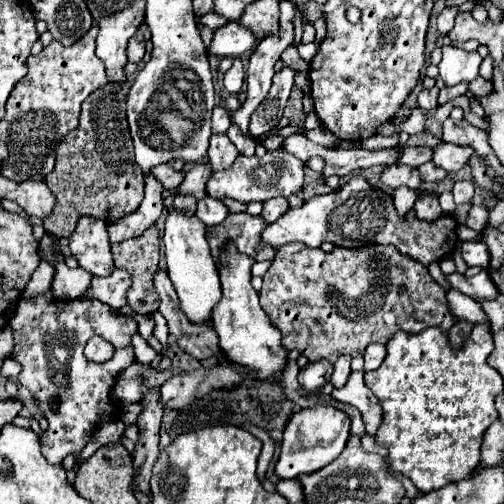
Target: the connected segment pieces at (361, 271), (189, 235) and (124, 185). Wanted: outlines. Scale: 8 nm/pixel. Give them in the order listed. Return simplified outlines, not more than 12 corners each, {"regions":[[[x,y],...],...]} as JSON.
{"regions":[[[281,246],[261,306],[309,362],[455,324],[395,248]],[[165,220],[167,272],[193,324],[211,318],[221,282],[207,226]],[[123,84],[83,102],[45,184],[45,232],[139,208]]]}

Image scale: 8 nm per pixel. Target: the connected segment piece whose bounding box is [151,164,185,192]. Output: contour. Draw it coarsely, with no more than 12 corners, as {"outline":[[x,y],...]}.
{"outline":[[159,164],[151,172],[161,180],[165,190],[175,190],[183,178],[183,170]]}

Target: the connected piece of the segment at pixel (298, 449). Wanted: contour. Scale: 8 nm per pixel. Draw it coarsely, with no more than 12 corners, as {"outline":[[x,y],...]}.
{"outline":[[317,404],[291,416],[277,478],[333,462],[349,440],[349,416]]}

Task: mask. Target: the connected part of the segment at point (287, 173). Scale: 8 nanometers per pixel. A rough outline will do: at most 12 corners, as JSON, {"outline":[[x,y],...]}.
{"outline":[[283,148],[213,172],[205,192],[243,204],[299,194],[305,164]]}

